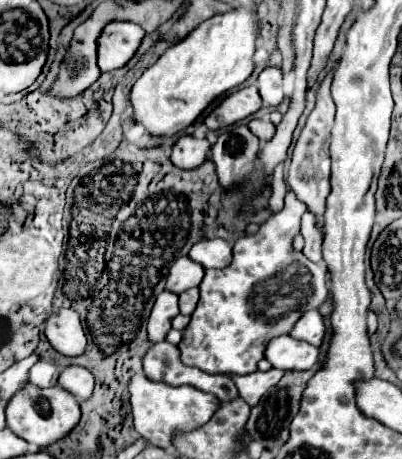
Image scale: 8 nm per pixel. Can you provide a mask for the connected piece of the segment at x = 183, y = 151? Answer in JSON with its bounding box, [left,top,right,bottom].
[171,135,209,169]

